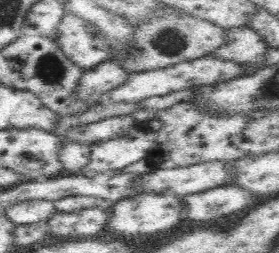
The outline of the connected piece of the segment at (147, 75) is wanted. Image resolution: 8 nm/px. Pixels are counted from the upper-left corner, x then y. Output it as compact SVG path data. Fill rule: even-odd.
M212 56L200 57L194 60L184 61L169 67L156 70L132 72L129 74L130 80L126 84L117 87L119 91L119 98L122 98L124 102L140 102L144 98L150 98L150 96L164 96L164 94L170 94L170 92L176 92L176 90L182 90L182 88L188 88L190 84L206 84L212 85L219 81L227 81L246 73L251 68L241 65L237 62L223 61Z

